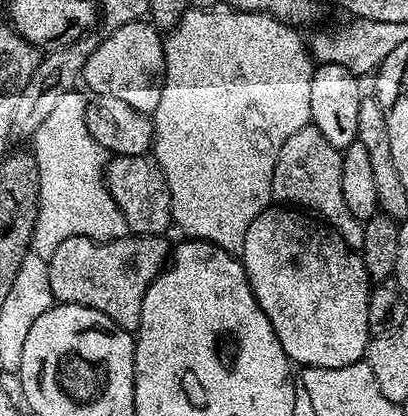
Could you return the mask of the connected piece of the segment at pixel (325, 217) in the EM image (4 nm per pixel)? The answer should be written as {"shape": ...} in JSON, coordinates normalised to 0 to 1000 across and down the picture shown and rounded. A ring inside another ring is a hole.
{"shape":[[[767,298],[735,308],[735,317],[723,317],[718,327],[706,327],[706,337],[696,337],[696,356],[686,356],[686,375],[676,375],[676,394],[667,413],[667,476],[674,488],[699,490],[711,500],[738,500],[762,517],[782,514],[770,519],[787,526],[809,550],[821,553],[858,589],[860,601],[877,606],[892,587],[892,536],[873,519],[863,519],[853,490],[843,490],[843,459],[833,442],[836,401],[836,361],[804,346],[804,337],[794,337],[792,322]]]}

